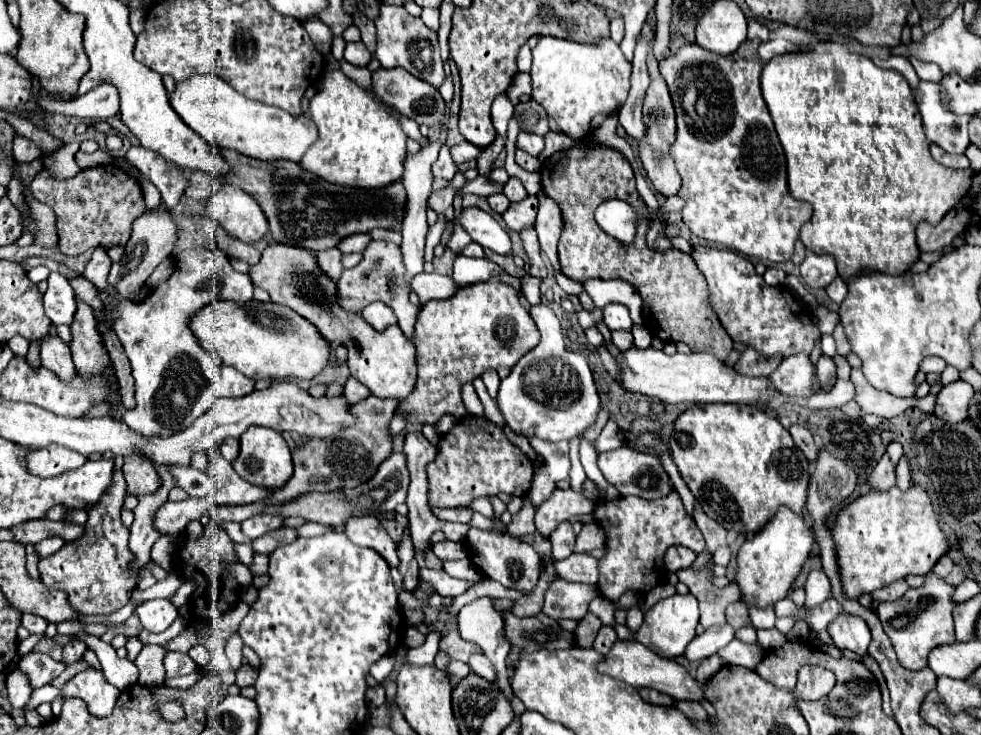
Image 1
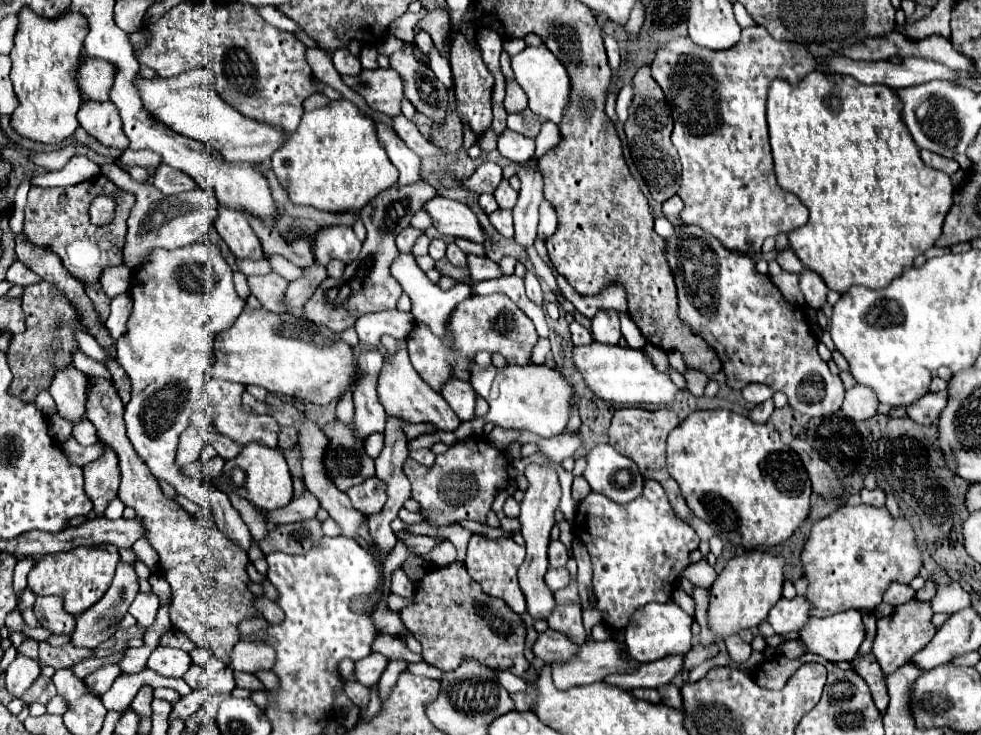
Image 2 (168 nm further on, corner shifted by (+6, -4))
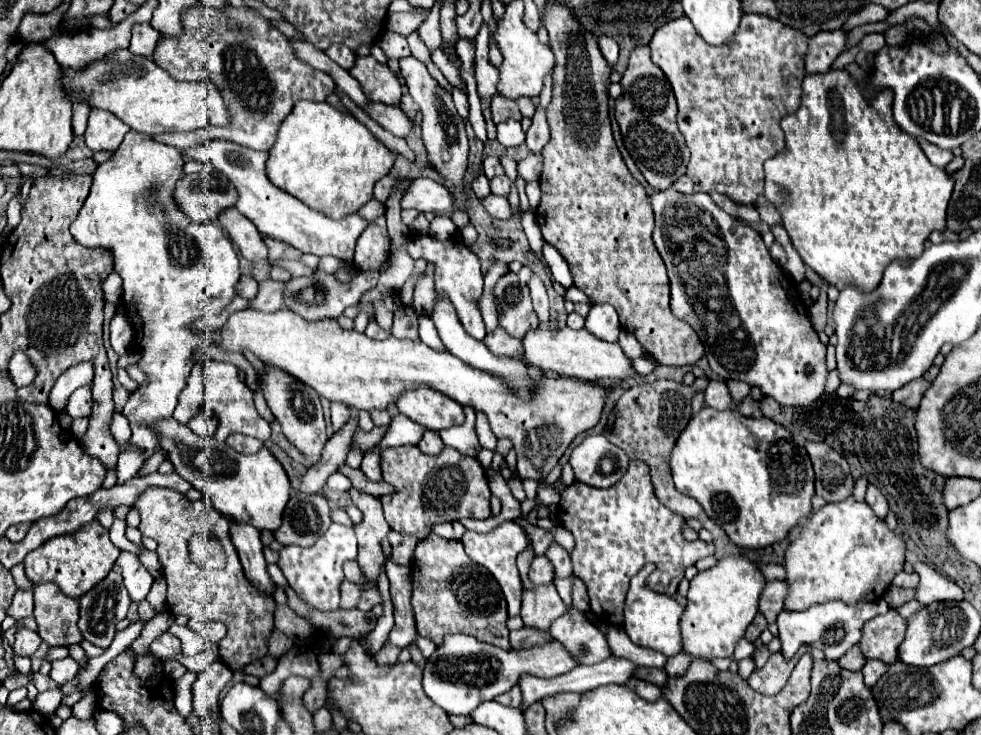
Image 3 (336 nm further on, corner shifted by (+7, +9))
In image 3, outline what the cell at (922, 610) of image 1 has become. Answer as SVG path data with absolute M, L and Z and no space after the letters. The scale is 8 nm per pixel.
M890 608L888 614L876 616L868 620L862 628L862 638L858 642L866 660L882 660L884 664L892 664L896 660L896 652L900 642L904 640L904 624L906 620Z

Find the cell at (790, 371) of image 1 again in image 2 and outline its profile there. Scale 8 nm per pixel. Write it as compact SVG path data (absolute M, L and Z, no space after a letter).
M749 383L747 387L743 387L741 393L743 393L745 401L759 405L759 403L771 399L775 395L775 389L769 387L769 385L765 385L765 383Z

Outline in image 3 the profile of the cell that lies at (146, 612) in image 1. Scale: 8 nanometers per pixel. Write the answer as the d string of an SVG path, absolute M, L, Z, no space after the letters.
M120 552L116 566L122 570L124 576L124 586L128 588L128 594L134 602L142 602L146 594L150 592L150 586L154 582L152 574L140 564L138 556L130 552Z

